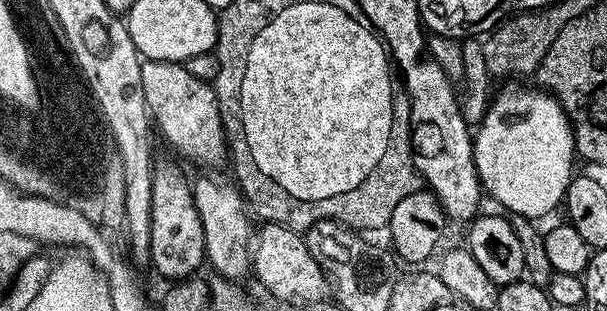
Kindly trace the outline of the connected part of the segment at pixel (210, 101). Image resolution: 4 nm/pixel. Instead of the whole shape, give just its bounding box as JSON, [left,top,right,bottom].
[141,60,228,165]

